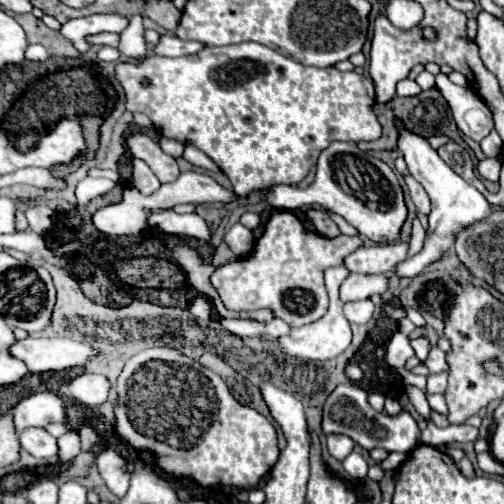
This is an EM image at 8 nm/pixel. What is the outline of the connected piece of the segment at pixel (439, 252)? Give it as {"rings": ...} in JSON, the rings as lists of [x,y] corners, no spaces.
{"rings":[[[400,132],[398,150],[404,154],[410,174],[424,186],[424,190],[428,192],[430,202],[432,202],[432,212],[430,212],[430,218],[428,218],[428,232],[426,232],[424,248],[418,254],[406,258],[400,264],[396,264],[396,268],[394,268],[394,276],[398,276],[398,278],[414,278],[416,274],[420,274],[430,264],[442,260],[446,256],[446,252],[454,246],[456,236],[462,230],[470,228],[472,224],[476,224],[480,220],[486,220],[494,210],[488,204],[488,200],[472,184],[468,184],[464,178],[460,178],[438,156],[438,152],[428,144],[428,140],[424,140],[422,136],[412,136],[412,132]]]}

